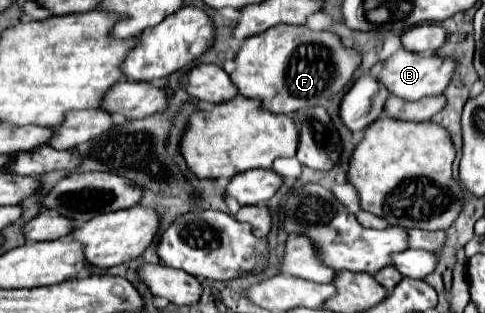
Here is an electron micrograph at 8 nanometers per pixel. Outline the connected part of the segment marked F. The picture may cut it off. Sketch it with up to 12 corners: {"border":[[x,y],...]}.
{"border":[[332,32],[246,38],[238,94],[292,114],[346,88],[360,56]]}

